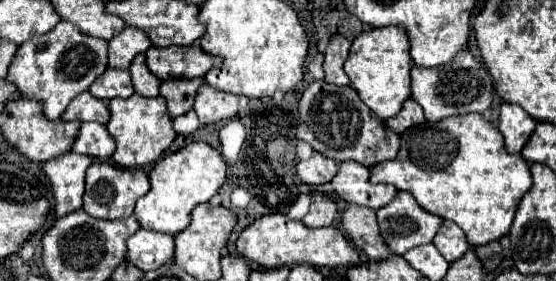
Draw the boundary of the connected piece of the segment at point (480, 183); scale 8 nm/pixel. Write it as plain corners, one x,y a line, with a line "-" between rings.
470,113
464,117
448,117
436,125
416,125
400,135
402,147
394,161
384,161
370,169
372,183
392,183
400,191
408,191
416,197
416,201
430,213
454,221
468,237
472,247
486,245
490,241
498,241
508,235
510,225
514,221
516,209
524,193
532,187
532,173
528,171
528,163
524,157
506,153
504,137
500,131
486,121
482,115

